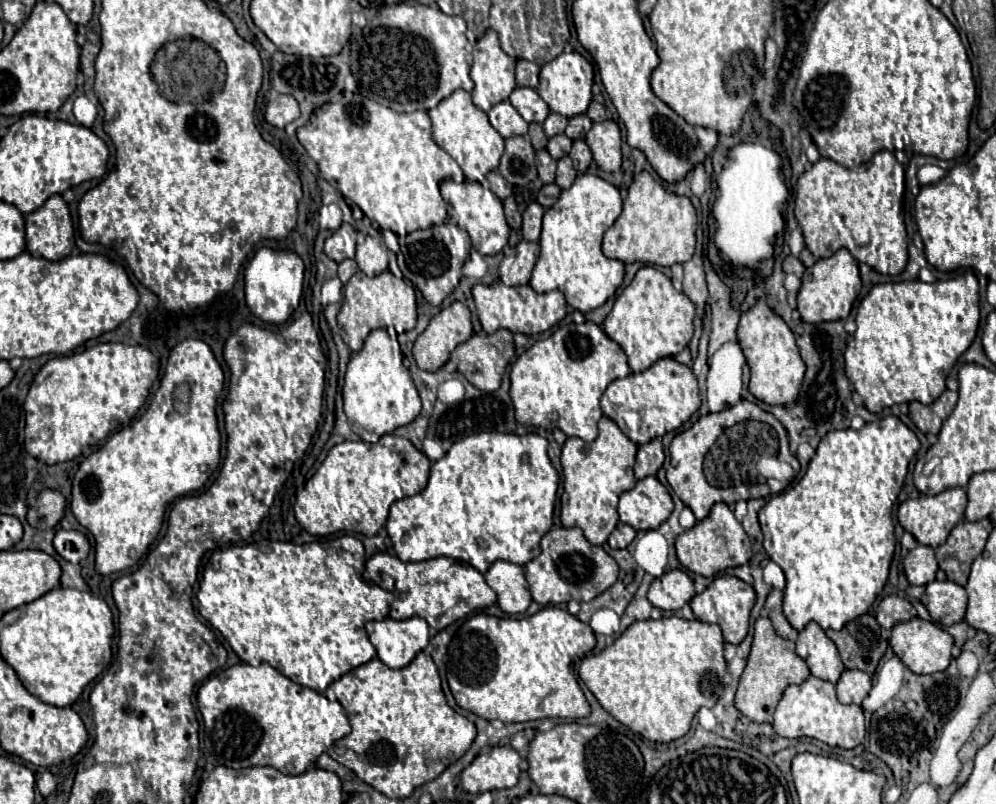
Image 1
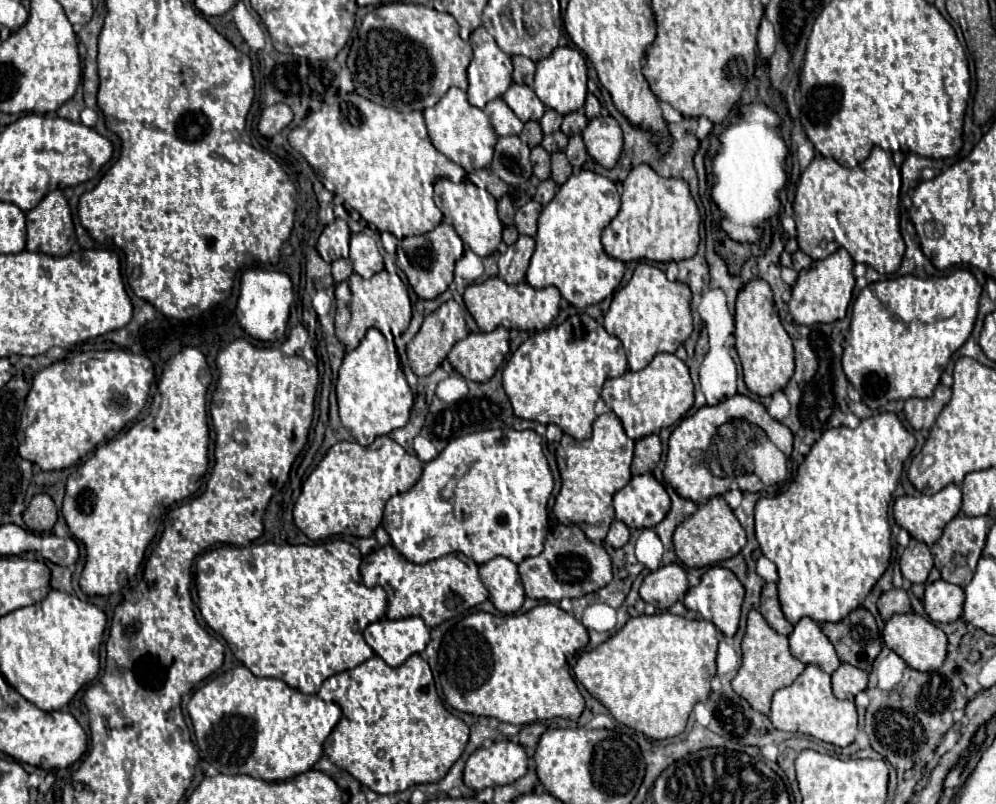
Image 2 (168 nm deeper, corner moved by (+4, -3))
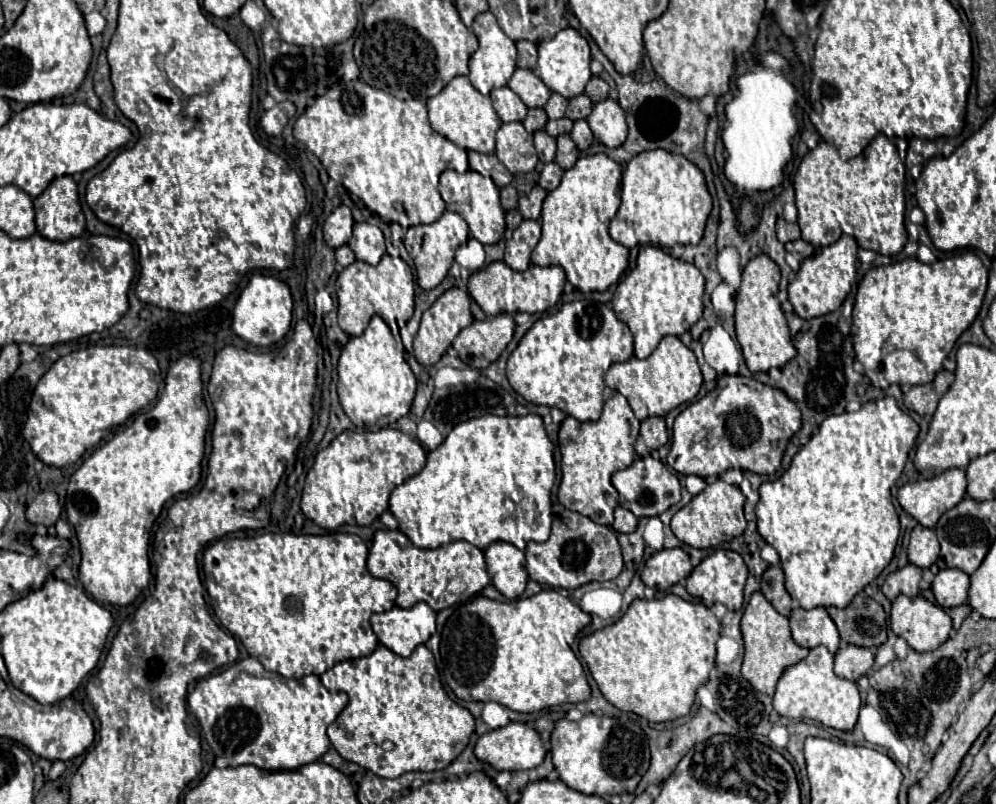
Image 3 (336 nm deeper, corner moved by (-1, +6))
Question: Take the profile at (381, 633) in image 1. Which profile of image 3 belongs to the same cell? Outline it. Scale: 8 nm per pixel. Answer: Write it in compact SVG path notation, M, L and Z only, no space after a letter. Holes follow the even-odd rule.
M417 603L411 609L393 607L391 611L375 613L371 627L379 643L401 657L409 657L417 645L435 633L435 611L425 603Z

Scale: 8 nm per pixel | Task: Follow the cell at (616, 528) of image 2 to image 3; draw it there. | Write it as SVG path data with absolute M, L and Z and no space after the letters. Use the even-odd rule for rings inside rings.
M617 507L617 509L615 509L613 529L615 529L617 533L633 533L635 527L637 527L637 517L635 517L629 509Z

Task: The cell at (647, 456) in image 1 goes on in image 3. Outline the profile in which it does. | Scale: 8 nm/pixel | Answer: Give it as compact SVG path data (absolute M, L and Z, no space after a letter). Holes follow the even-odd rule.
M649 417L640 425L635 451L639 457L651 455L655 449L667 443L667 427L663 417Z

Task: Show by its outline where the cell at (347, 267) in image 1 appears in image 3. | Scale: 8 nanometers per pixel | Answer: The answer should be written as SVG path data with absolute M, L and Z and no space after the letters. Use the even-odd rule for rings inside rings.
M347 245L337 247L337 249L335 249L335 257L337 257L337 263L339 263L341 267L349 267L349 265L355 261L355 255L353 255L353 251L351 251Z

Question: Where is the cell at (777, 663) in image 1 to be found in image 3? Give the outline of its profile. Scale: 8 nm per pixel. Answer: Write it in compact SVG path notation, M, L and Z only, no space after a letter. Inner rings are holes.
M753 593L749 605L747 605L745 613L743 613L743 619L741 619L741 633L743 633L743 641L745 641L745 659L743 659L741 675L757 691L773 697L775 685L777 685L779 677L783 675L783 671L787 667L793 667L799 661L803 661L809 651L799 647L793 641L787 617L779 615L775 611L775 607L763 597L763 593Z

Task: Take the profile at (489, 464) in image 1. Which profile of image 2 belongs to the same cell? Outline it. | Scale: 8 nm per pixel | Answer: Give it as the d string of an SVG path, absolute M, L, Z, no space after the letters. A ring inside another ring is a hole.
M506 428L506 430L482 430L482 432L474 432L474 434L466 434L466 436L460 436L460 438L454 438L452 442L448 442L448 446L432 460L432 462L426 462L424 466L424 472L420 476L420 480L408 490L408 492L402 492L398 496L392 496L388 502L386 502L386 510L384 510L384 520L382 520L382 526L384 530L390 534L392 538L392 546L410 562L414 564L426 564L430 560L436 560L436 558L442 558L446 554L452 554L452 552L462 552L466 554L468 558L472 558L476 564L484 564L488 560L492 560L494 556L504 556L504 558L510 558L512 562L522 562L524 558L528 556L538 556L544 548L544 540L546 540L546 528L548 528L548 498L552 494L552 488L554 488L554 480L552 480L552 472L550 472L550 466L548 466L548 460L542 452L542 438L534 432L534 430L512 430L512 428Z

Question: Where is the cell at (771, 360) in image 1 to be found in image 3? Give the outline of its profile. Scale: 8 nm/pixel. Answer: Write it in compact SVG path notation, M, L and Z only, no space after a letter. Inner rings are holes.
M767 255L755 257L743 269L743 281L735 297L735 333L751 373L767 373L773 367L781 369L797 357L797 349L791 341L787 319L777 299L779 279L779 267Z

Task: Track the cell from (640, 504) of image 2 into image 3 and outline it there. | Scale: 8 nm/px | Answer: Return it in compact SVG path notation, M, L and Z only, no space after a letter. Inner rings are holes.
M637 457L633 465L625 471L617 471L611 477L615 489L619 491L619 505L629 509L635 517L653 517L661 515L665 509L675 505L681 499L679 479L655 457Z

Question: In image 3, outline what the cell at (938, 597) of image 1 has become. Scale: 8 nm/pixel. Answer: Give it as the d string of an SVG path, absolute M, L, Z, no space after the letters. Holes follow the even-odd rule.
M941 569L933 579L931 591L943 609L959 607L967 603L969 575L961 569Z

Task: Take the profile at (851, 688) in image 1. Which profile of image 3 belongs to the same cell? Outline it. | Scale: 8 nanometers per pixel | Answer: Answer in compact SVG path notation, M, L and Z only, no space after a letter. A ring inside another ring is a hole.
M843 645L835 653L835 675L857 681L859 677L867 675L873 667L873 653L869 649L861 649L857 645Z

